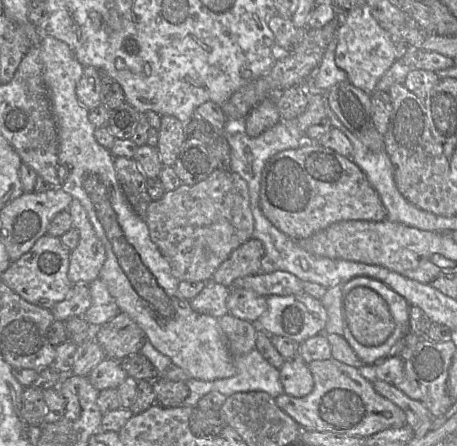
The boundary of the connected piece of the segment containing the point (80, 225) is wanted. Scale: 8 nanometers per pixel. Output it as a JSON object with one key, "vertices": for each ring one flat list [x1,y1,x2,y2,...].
{"vertices":[[73,198,67,210,72,218,72,228,79,232,78,245,70,252,68,277,73,284,89,284,99,278,106,259,105,248,80,201]]}

